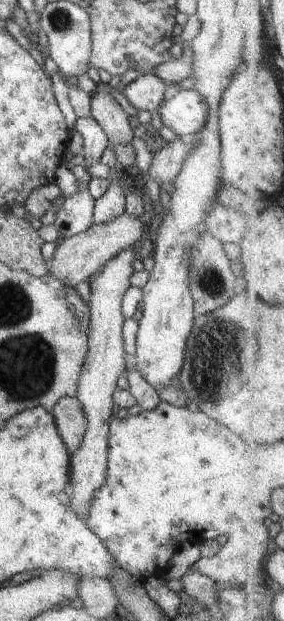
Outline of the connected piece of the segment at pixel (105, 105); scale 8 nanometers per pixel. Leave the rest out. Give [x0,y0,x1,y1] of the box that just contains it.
[91,89,135,145]

